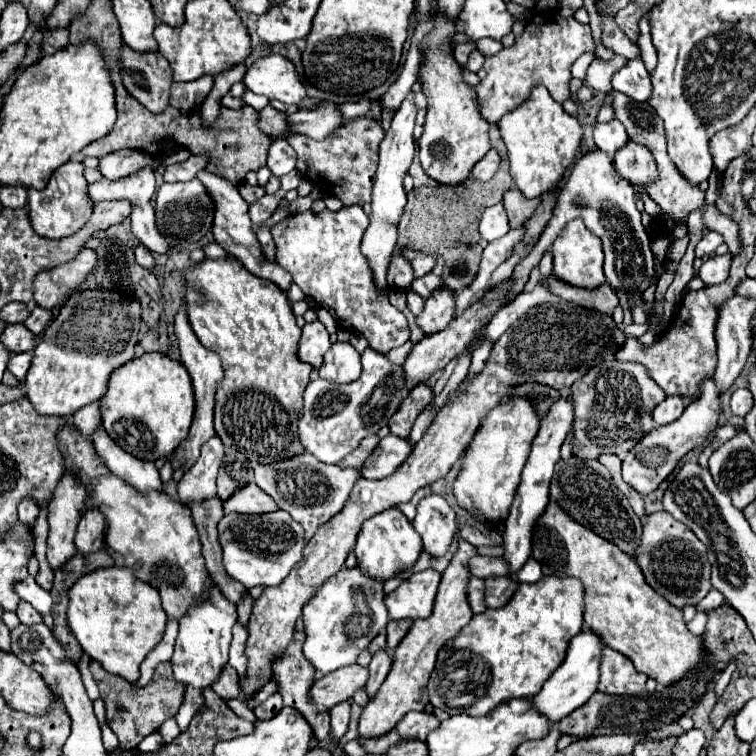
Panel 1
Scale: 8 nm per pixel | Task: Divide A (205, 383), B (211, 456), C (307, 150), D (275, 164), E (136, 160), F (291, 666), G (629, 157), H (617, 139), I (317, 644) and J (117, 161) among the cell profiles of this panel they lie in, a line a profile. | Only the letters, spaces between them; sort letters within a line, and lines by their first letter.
A
B
C
D
E J
F
G
H
I

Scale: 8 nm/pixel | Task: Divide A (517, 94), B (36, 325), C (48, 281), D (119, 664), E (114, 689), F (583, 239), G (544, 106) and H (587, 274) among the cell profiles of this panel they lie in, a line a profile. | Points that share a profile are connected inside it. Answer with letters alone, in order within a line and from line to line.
A
B
C
D
E
F H
G

